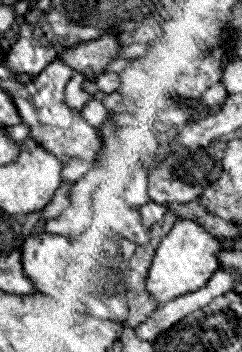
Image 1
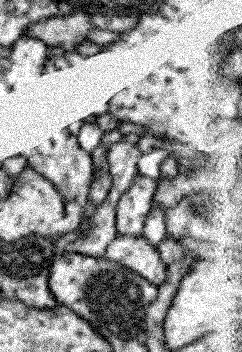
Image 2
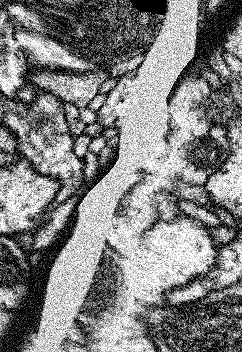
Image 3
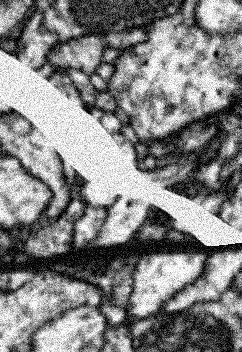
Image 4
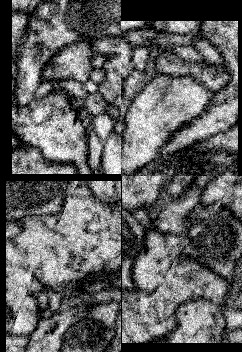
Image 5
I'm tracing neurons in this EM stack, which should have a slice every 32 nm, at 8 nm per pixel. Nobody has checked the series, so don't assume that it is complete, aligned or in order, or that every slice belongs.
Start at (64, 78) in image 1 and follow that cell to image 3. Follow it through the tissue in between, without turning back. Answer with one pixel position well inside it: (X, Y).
(46, 137)

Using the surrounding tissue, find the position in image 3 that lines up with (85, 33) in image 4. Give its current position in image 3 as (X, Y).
(86, 68)

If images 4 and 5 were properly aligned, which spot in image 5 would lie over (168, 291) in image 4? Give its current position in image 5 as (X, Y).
(159, 135)

